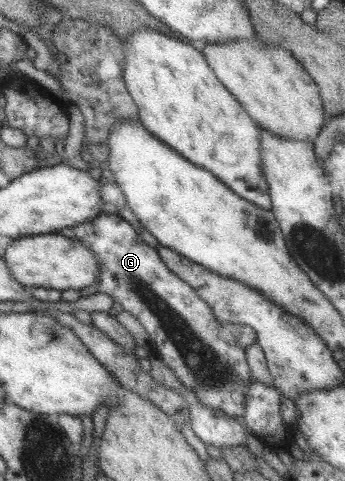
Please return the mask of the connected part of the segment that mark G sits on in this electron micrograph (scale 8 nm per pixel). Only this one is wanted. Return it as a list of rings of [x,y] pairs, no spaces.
[[[96,215],[91,222],[85,222],[67,231],[69,237],[83,243],[96,257],[100,274],[96,286],[99,291],[109,295],[111,301],[121,305],[139,321],[148,335],[148,345],[159,355],[173,375],[181,382],[182,387],[191,391],[196,400],[211,409],[220,409],[227,417],[241,420],[245,411],[245,396],[252,379],[249,377],[249,367],[245,359],[245,347],[256,342],[256,333],[249,326],[243,324],[220,324],[212,313],[212,309],[204,303],[195,291],[163,265],[157,250],[145,244],[139,234],[135,233],[131,225],[119,215]]]

